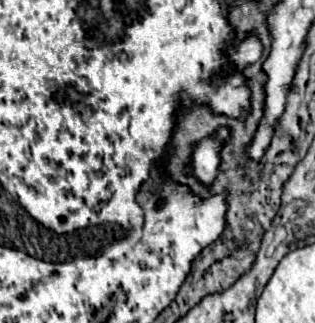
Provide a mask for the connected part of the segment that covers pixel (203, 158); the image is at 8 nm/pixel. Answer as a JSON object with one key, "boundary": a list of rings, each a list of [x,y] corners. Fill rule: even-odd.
{"boundary":[[[221,128],[213,140],[201,140],[201,142],[197,144],[197,150],[195,150],[195,154],[193,154],[193,164],[191,164],[191,168],[193,168],[193,174],[195,174],[203,184],[211,184],[211,182],[213,182],[213,178],[215,178],[215,174],[217,174],[217,166],[219,166],[219,156],[217,156],[217,152],[219,152],[219,148],[221,148],[221,144],[223,144],[223,140],[225,140],[227,136],[229,136],[227,130]]]}

